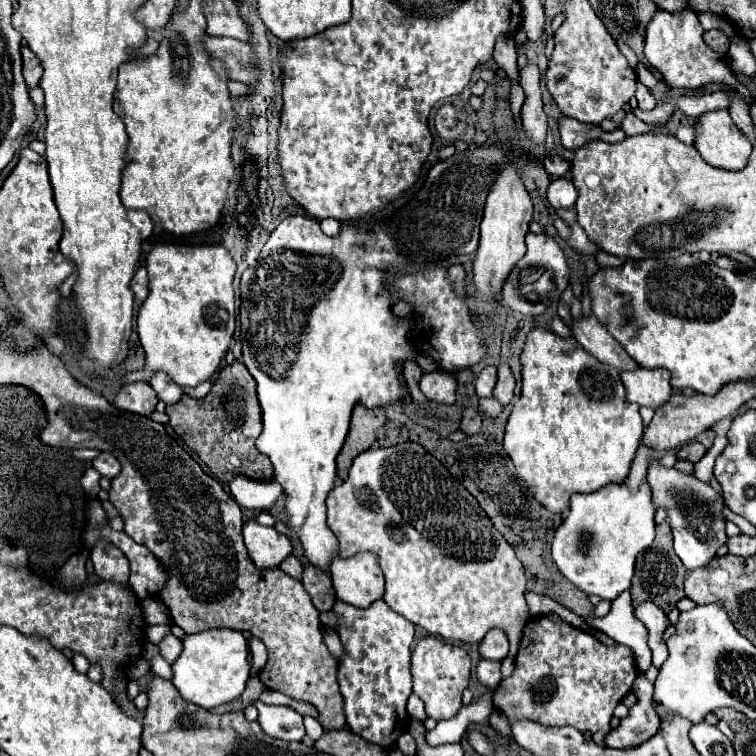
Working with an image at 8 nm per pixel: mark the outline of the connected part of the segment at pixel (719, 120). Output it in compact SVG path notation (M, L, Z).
M727 109L707 111L697 117L695 147L699 155L713 167L743 169L751 155L751 141L733 123Z

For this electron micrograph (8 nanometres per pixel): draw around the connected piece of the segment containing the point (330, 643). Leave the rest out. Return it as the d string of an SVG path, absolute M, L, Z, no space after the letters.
M325 627L323 629L323 639L325 639L325 645L327 645L327 649L337 657L337 659L341 659L341 653L343 653L343 645L341 645L341 641L339 641L339 637L337 637L337 633L329 627Z

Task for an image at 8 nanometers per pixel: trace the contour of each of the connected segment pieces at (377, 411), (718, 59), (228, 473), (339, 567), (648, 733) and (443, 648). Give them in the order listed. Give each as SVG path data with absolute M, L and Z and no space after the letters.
M357 403L351 419L351 429L347 435L347 441L337 457L337 475L345 481L349 467L353 459L361 453L373 447L375 443L375 431L385 425L385 411L381 407L367 409L363 403Z
M657 9L653 19L649 21L645 33L645 57L663 75L665 83L671 89L677 87L695 89L705 83L725 83L737 87L737 79L727 67L725 57L711 51L711 47L703 41L703 33L705 31L697 19L697 13L691 9L683 9L679 13Z
M235 361L223 367L205 399L183 395L179 403L167 407L167 415L173 431L201 457L217 479L231 481L235 475L259 481L273 479L271 461L255 447L255 439L263 429L261 407L257 403L257 385L243 363Z
M371 551L357 553L349 559L335 557L331 563L331 579L337 599L353 607L369 607L385 591L381 567Z
M643 673L637 675L637 679L635 679L635 683L633 683L633 693L637 695L637 703L629 709L629 715L627 715L625 719L621 719L619 727L613 729L613 731L607 735L607 739L605 739L607 747L613 747L613 749L637 747L637 745L649 741L649 739L657 733L657 729L659 729L659 717L657 717L657 711L655 711L655 707L653 707L653 683L651 683Z
M425 637L417 643L411 655L411 675L413 675L413 693L425 703L427 717L435 721L449 719L461 709L461 693L469 685L471 673L471 657L467 651L453 643L439 637Z

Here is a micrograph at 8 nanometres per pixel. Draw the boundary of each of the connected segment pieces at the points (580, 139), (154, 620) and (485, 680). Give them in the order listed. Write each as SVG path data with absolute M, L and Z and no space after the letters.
M567 115L559 117L559 133L561 133L561 143L565 149L579 149L591 139L603 139L609 143L617 143L625 139L623 129L615 129L613 133L601 131L597 125L587 125L575 119L569 119Z
M145 599L145 601L141 601L141 607L143 607L143 617L147 619L149 627L151 625L171 625L167 607L161 601Z
M481 659L477 665L477 677L483 685L495 689L501 683L501 661Z

